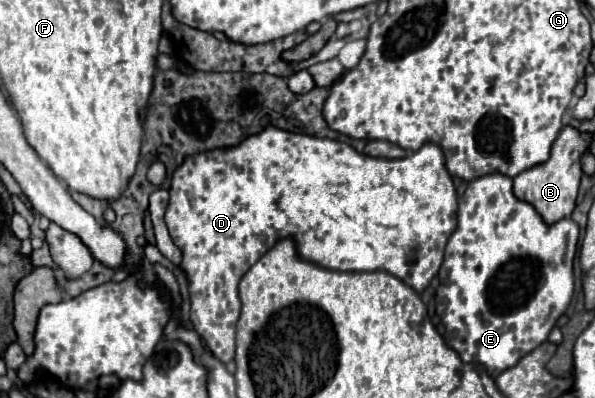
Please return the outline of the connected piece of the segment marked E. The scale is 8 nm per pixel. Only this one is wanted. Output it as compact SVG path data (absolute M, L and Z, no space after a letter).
M494 172L472 180L460 198L458 228L446 244L444 270L438 274L440 286L436 290L436 314L446 328L446 344L454 348L464 362L484 364L492 378L518 364L526 352L532 352L546 342L556 320L572 300L576 244L578 224L572 218L562 218L548 226L532 204L514 196L512 178Z

